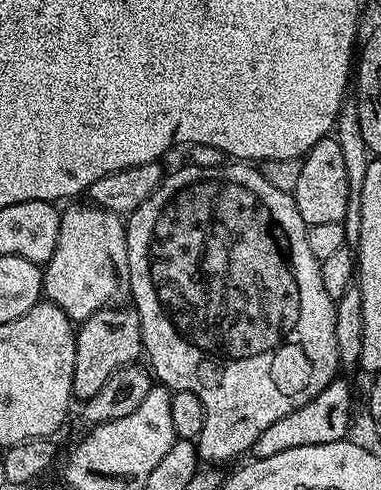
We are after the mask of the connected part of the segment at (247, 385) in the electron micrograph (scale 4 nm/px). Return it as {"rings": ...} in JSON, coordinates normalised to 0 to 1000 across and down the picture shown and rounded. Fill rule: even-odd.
{"rings":[[[596,333],[606,337],[491,337],[483,345],[470,345],[462,353],[441,351],[430,359],[428,371],[412,382],[412,390],[402,390],[402,398],[391,398],[391,406],[381,406],[381,414],[370,414],[370,422],[360,422],[331,445],[333,463],[333,535],[339,537],[339,561],[333,563],[333,580],[339,584],[339,606],[349,612],[349,627],[365,645],[365,665],[370,667],[370,692],[375,694],[375,720],[381,722],[383,743],[391,747],[394,759],[402,763],[404,776],[420,788],[436,790],[451,798],[507,798],[507,806],[517,806],[517,814],[528,814],[528,831],[538,831],[538,871],[528,871],[528,888],[517,894],[517,914],[522,918],[525,943],[541,945],[554,953],[585,953],[593,941],[606,941],[614,933],[656,927],[659,914],[677,890],[690,880],[701,880],[717,863],[732,855],[745,855],[748,847],[777,839],[780,833],[801,829],[816,814],[848,798],[858,784],[882,773],[892,759],[895,747],[890,727],[885,724],[885,684],[879,682],[879,614],[853,594],[853,578],[843,578],[843,553],[837,551],[837,535],[822,529],[819,516],[811,512],[811,488],[806,486],[806,457],[790,447],[790,439],[774,420],[774,406],[764,394],[730,388],[717,382],[706,367],[690,361],[688,351],[677,343],[661,341],[648,333]]]}

